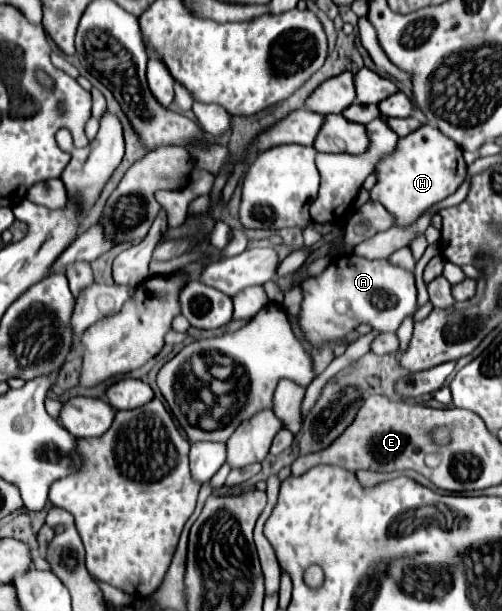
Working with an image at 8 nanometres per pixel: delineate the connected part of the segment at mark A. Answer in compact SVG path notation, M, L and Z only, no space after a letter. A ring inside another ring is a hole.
M355 254L339 256L331 260L323 274L305 278L301 286L303 304L299 324L313 344L339 340L359 324L369 324L377 332L395 334L401 322L417 310L417 288L413 274L391 266L387 260L363 260Z

